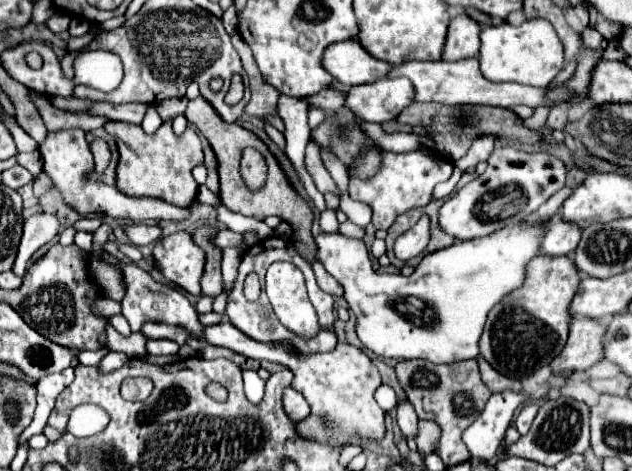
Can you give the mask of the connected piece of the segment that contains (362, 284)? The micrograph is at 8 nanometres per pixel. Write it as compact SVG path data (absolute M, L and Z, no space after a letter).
M517 224L499 230L499 234L457 242L427 254L409 278L375 272L363 240L319 234L315 242L317 258L345 288L343 296L357 316L357 336L367 350L381 358L423 358L445 364L479 356L477 342L487 314L503 296L523 284L527 262L539 254L541 232L543 226Z

